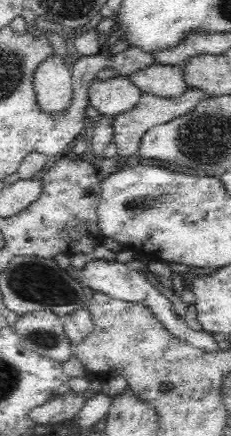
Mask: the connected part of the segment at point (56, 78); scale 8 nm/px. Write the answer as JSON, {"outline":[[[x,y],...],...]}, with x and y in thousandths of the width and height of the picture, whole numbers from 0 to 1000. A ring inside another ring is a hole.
{"outline":[[[221,124],[169,144],[139,193],[156,234],[195,259],[268,259],[316,232],[307,158],[251,124]]]}

